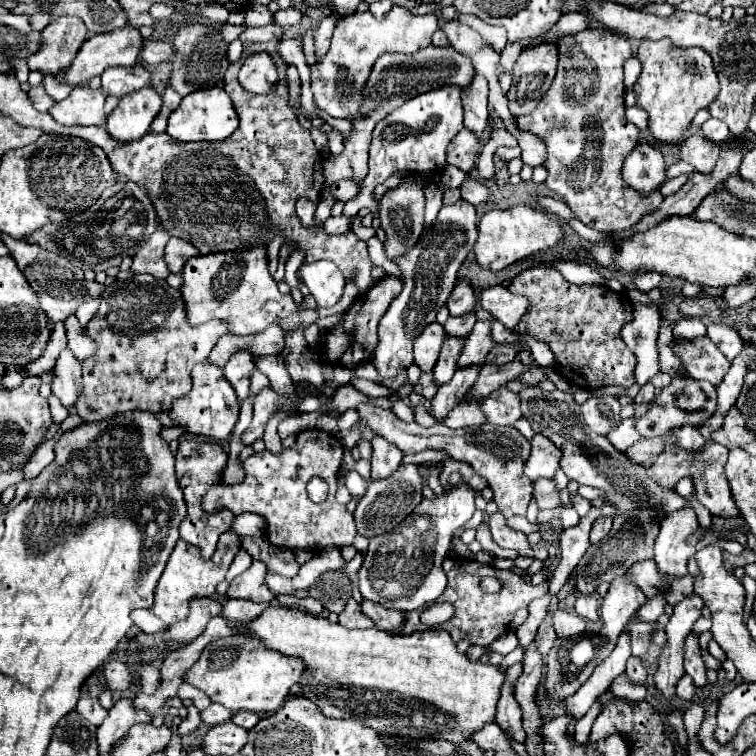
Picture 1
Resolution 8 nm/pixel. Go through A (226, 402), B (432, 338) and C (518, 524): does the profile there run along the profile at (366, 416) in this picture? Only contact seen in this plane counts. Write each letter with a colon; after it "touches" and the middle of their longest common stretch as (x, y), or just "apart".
A: apart
B: apart
C: touches (516, 515)

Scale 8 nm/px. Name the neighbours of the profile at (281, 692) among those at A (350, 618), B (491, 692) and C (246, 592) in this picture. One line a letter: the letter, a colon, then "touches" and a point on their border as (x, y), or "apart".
A: apart
B: touches (279, 652)
C: apart

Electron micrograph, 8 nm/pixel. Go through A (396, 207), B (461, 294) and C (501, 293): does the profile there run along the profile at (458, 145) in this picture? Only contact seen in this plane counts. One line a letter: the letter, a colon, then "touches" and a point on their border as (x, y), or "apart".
A: apart
B: apart
C: apart

